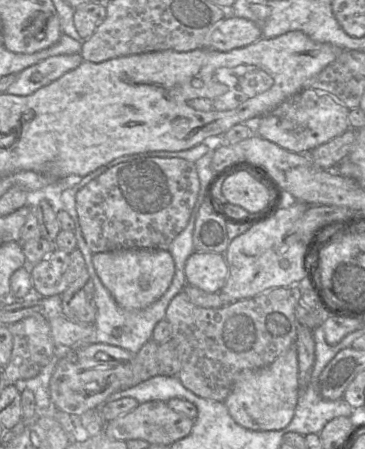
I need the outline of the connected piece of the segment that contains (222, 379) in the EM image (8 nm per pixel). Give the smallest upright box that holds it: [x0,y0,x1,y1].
[165,286,301,402]

